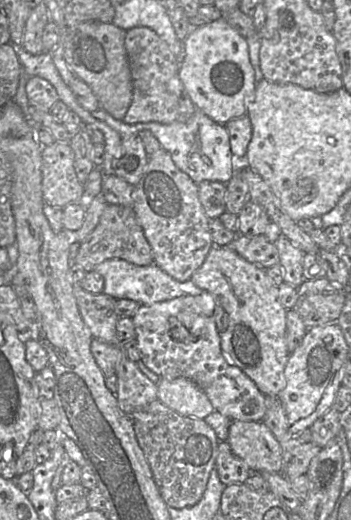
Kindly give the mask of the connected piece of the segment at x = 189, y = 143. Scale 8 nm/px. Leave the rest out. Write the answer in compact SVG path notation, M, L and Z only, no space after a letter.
M197 108L186 122L172 122L170 124L158 122L126 124L113 118L102 109L93 111L91 114L96 119L109 125L121 137L138 135L139 132L144 130L150 131L157 138L161 147L170 154L174 164L196 184L205 180L226 184L237 170L237 162L240 162L231 152L225 124L214 122Z

